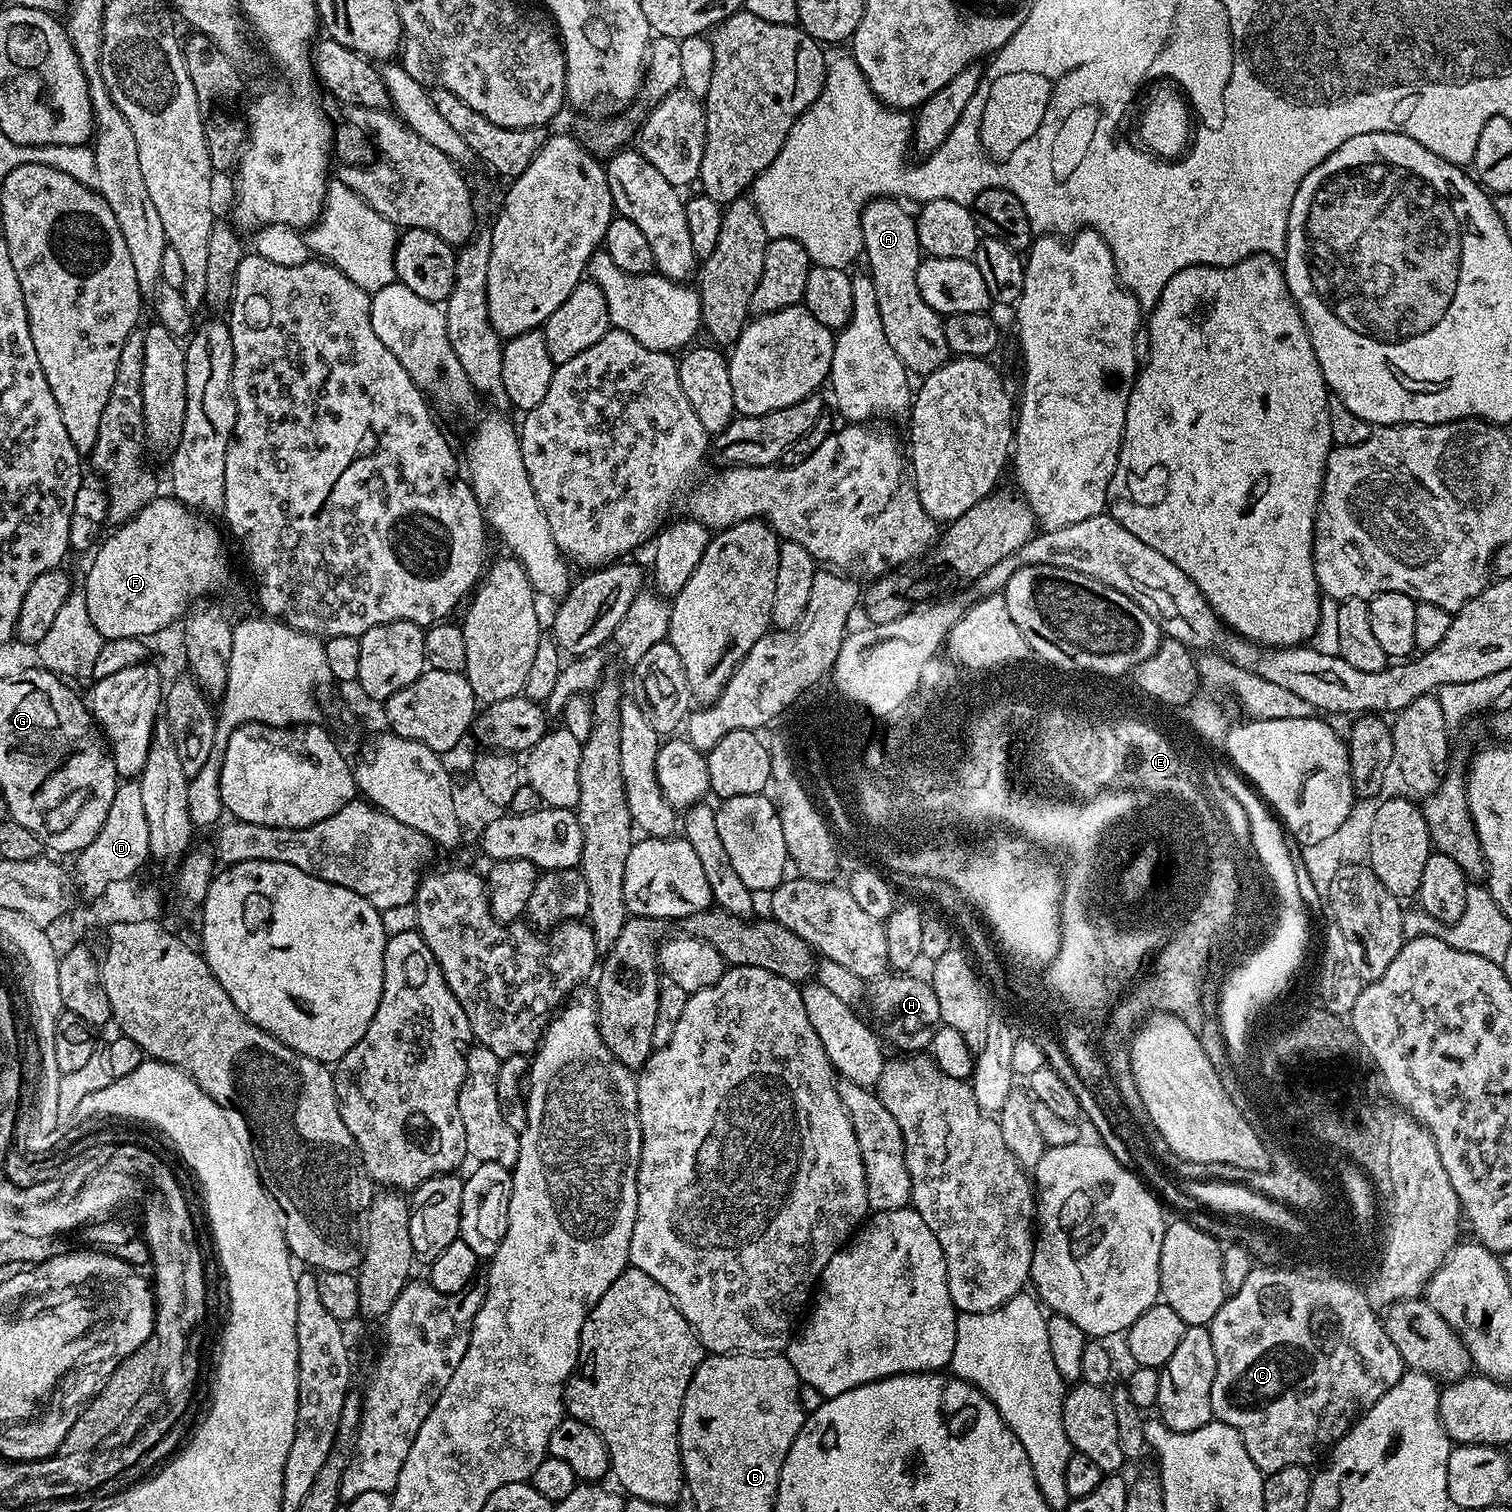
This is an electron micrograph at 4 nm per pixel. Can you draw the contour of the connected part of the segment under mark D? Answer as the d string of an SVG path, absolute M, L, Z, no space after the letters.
M121 781L106 815L105 823L96 838L75 857L76 866L72 878L77 891L91 900L104 892L112 882L133 879L136 873L151 857L149 850L149 822L143 807L142 790L139 781Z

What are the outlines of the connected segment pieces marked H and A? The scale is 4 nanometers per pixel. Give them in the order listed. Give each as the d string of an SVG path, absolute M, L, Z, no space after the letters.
M885 974L878 976L875 980L871 981L866 997L867 1006L872 1007L872 1016L876 1019L874 1024L878 1029L879 1035L888 1044L890 1042L894 1047L901 1048L904 1051L901 1053L904 1054L916 1054L921 1050L927 1049L932 1043L935 1032L942 1025L939 1016L938 997L931 983L927 979L919 980L918 977L912 975L914 974Z
M881 198L870 201L864 207L860 216L864 235L862 256L868 259L866 271L874 282L878 310L882 313L882 330L886 330L890 346L894 346L894 354L902 358L909 373L927 374L947 364L950 353L941 313L926 306L926 302L922 302L922 294L918 294L918 266L922 249L918 242L915 215L911 211L908 213L903 206L899 199Z

